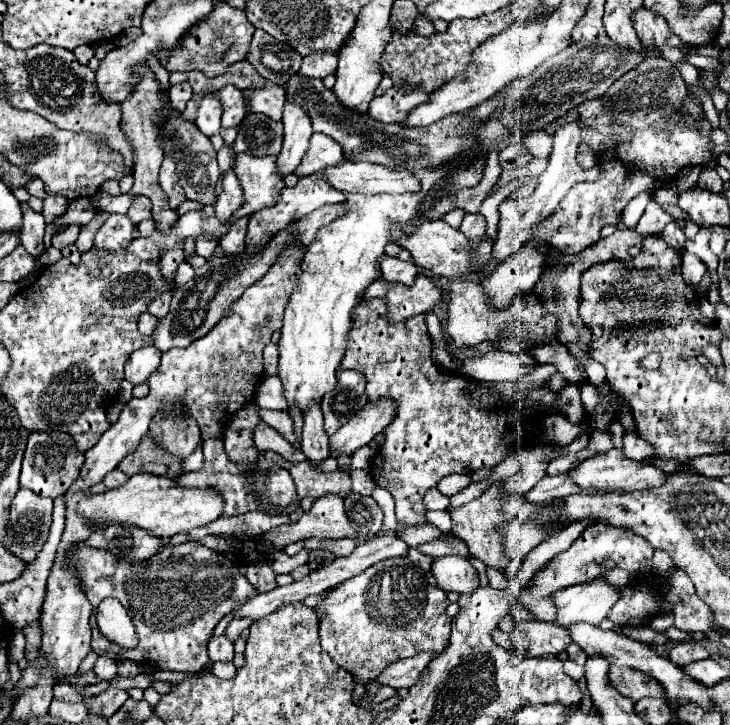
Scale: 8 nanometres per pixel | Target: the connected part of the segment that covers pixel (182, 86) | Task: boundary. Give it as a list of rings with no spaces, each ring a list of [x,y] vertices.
[[[180,82],[180,84],[174,84],[170,86],[168,90],[168,96],[170,96],[170,102],[172,102],[172,108],[176,110],[184,110],[186,108],[186,102],[192,98],[192,88],[188,82]]]

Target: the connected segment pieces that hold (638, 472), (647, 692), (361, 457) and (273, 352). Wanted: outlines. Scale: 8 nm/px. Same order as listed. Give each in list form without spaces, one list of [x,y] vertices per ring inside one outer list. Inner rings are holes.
[[[610,450],[606,454],[596,454],[588,460],[584,460],[580,466],[568,470],[568,478],[582,490],[598,490],[598,492],[610,492],[610,490],[620,490],[620,492],[634,492],[634,490],[646,490],[654,486],[662,486],[666,480],[666,474],[654,468],[648,462],[634,462],[624,456],[622,450]]]
[[[610,666],[608,682],[610,682],[612,688],[616,688],[622,696],[630,698],[632,702],[638,702],[640,698],[646,698],[646,696],[666,698],[660,684],[654,678],[648,678],[648,674],[644,674],[640,670]]]
[[[364,446],[364,448],[356,450],[356,454],[352,454],[352,464],[348,466],[348,472],[358,470],[358,468],[370,468],[372,456],[374,456],[374,450],[370,446]]]
[[[268,344],[264,348],[264,372],[266,374],[278,374],[278,346],[276,344]]]

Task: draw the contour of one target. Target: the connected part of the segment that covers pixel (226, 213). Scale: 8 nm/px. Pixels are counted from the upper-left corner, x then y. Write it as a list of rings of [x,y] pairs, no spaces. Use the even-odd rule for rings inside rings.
[[[234,170],[222,172],[222,194],[216,202],[216,216],[226,222],[234,210],[238,210],[242,204],[242,188],[234,174]]]

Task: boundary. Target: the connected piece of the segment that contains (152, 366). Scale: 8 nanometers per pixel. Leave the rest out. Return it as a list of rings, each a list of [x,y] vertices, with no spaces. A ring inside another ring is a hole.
[[[146,346],[130,354],[130,360],[126,362],[126,380],[132,384],[146,382],[148,376],[158,368],[160,364],[160,350],[154,346]]]

